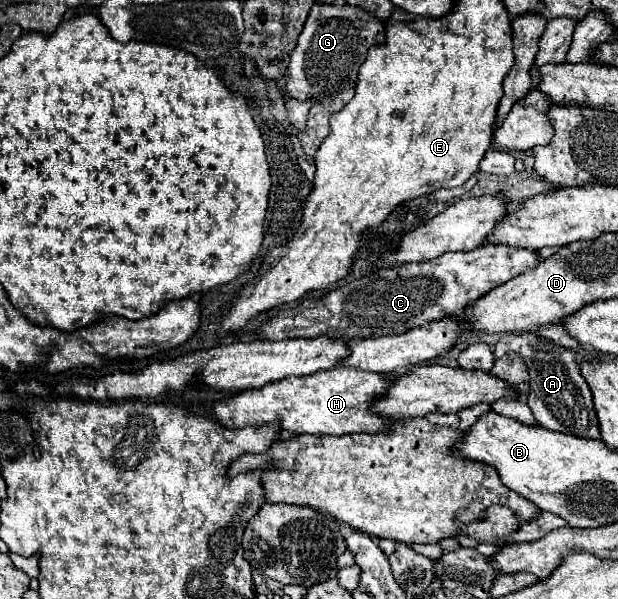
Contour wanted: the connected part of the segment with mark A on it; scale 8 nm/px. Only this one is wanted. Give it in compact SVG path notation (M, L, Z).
M521 332L501 336L499 342L493 346L493 352L495 358L501 358L505 354L517 354L527 362L531 386L527 404L541 426L553 432L563 432L579 438L599 438L599 420L593 408L591 390L579 372L579 364L573 350L563 348L553 340L541 338L535 332Z

